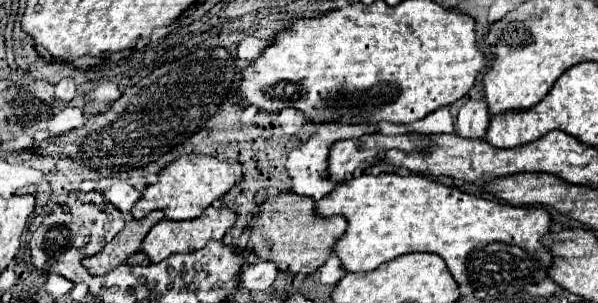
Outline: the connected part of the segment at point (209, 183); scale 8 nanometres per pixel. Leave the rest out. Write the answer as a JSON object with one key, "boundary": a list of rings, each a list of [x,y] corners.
{"boundary":[[[182,155],[166,169],[160,171],[156,183],[148,185],[142,191],[140,201],[130,209],[134,219],[146,217],[154,209],[162,209],[166,219],[182,221],[182,219],[196,219],[202,211],[214,201],[228,193],[238,181],[242,179],[242,165],[230,161],[218,161],[216,157],[208,155]]]}

